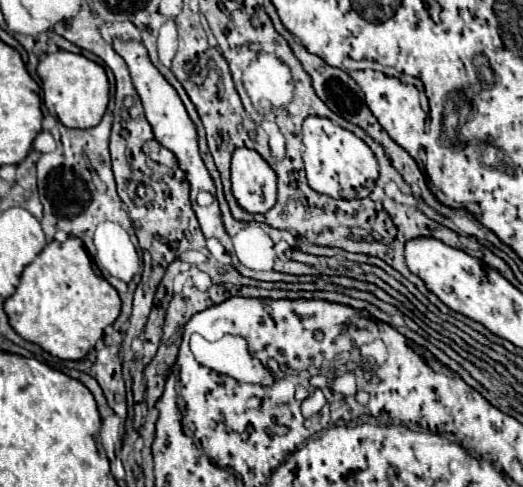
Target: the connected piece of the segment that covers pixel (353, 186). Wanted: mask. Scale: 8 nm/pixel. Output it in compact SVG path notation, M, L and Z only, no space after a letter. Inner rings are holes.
M306 118L302 126L302 142L306 146L304 166L306 178L312 190L320 194L328 194L332 198L364 198L374 190L374 182L378 178L378 162L372 150L356 138L352 132L340 128L328 118Z

